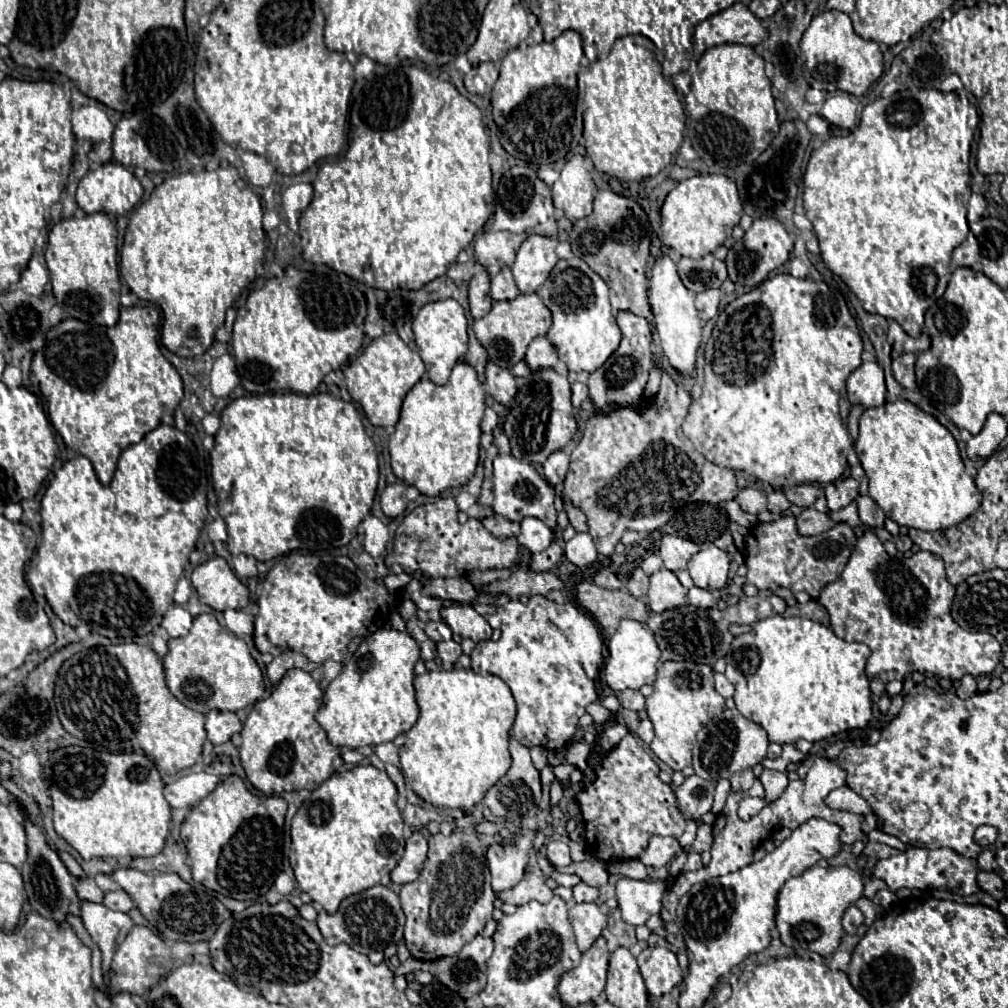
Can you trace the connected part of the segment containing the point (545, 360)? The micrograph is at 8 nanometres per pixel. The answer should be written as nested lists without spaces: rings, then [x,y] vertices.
[[[542,335],[530,343],[524,359],[530,365],[530,369],[546,369],[558,363],[558,353],[556,353],[556,347],[548,341],[548,337]]]

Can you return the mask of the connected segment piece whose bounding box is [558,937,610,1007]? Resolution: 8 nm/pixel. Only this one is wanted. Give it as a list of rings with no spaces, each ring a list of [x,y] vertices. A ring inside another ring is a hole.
[[[598,937],[596,943],[582,953],[580,965],[562,975],[558,985],[560,999],[570,1007],[596,1001],[606,985],[608,961],[610,961],[608,941],[604,937]]]

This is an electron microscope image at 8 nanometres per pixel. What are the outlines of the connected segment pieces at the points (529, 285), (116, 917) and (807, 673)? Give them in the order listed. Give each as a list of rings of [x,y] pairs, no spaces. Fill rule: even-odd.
[[[530,235],[518,249],[512,273],[522,295],[536,293],[538,287],[548,279],[552,267],[558,263],[558,255],[554,253],[556,243],[556,239]]]
[[[82,901],[82,921],[86,931],[92,935],[96,945],[102,951],[102,973],[104,983],[108,985],[108,965],[112,965],[114,951],[118,949],[118,943],[124,941],[128,935],[128,929],[134,927],[134,921],[120,911],[112,911],[104,905]]]
[[[772,615],[752,625],[744,635],[732,641],[732,649],[726,655],[726,677],[736,687],[734,701],[738,711],[762,725],[772,743],[794,743],[796,739],[822,741],[842,731],[864,729],[872,719],[872,693],[866,677],[866,659],[870,649],[864,643],[848,643],[834,635],[832,629],[810,621],[806,617],[782,617]]]

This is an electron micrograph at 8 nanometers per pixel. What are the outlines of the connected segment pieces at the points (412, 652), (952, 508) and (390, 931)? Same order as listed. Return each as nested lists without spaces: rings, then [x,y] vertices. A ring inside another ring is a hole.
[[[378,629],[366,637],[352,659],[342,667],[340,675],[330,681],[316,721],[328,733],[332,745],[338,747],[376,747],[394,741],[396,735],[408,731],[418,719],[414,697],[414,665],[420,659],[420,645],[414,637],[396,629]]]
[[[910,401],[866,409],[860,417],[856,453],[870,483],[870,497],[898,525],[922,531],[948,529],[980,507],[982,495],[964,469],[956,439],[936,417]]]
[[[376,885],[372,889],[346,897],[334,915],[320,911],[318,927],[328,945],[332,945],[332,941],[340,941],[348,943],[358,953],[368,955],[372,951],[384,951],[390,943],[404,939],[404,911],[400,905],[400,897],[392,889]]]

